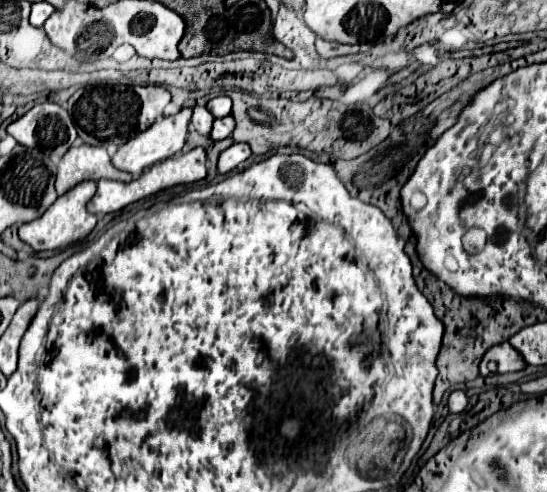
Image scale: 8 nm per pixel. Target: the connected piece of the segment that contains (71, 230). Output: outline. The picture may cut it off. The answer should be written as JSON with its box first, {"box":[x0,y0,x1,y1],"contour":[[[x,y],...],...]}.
{"box":[18,181,98,251],"contour":[[[84,181],[78,183],[74,189],[70,189],[68,193],[60,195],[52,207],[48,207],[48,211],[36,219],[36,221],[28,221],[24,225],[20,225],[18,235],[22,241],[26,241],[34,251],[52,251],[52,249],[62,249],[68,247],[70,243],[76,243],[80,239],[84,239],[98,223],[96,215],[88,213],[86,203],[94,197],[96,193],[96,183],[94,181]]]}

